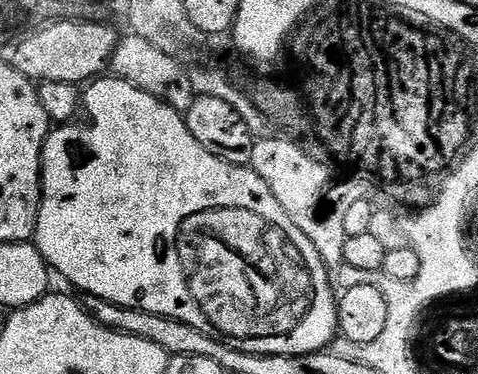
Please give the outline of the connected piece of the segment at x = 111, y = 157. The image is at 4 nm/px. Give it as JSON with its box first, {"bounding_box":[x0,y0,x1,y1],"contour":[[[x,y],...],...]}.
{"bounding_box":[33,75,338,355],"contour":[[[102,75],[85,86],[80,97],[80,105],[86,109],[86,118],[73,123],[62,123],[51,128],[42,148],[42,205],[38,208],[38,226],[33,240],[40,255],[55,274],[71,281],[79,294],[91,293],[113,305],[129,309],[143,309],[156,315],[188,323],[196,331],[204,331],[212,339],[245,353],[260,355],[308,355],[329,350],[333,346],[338,331],[338,297],[330,286],[331,270],[326,268],[320,251],[312,244],[312,239],[288,219],[284,207],[280,207],[272,187],[256,175],[256,171],[245,165],[233,165],[208,151],[188,131],[186,118],[168,103],[137,89],[123,77]]]}

